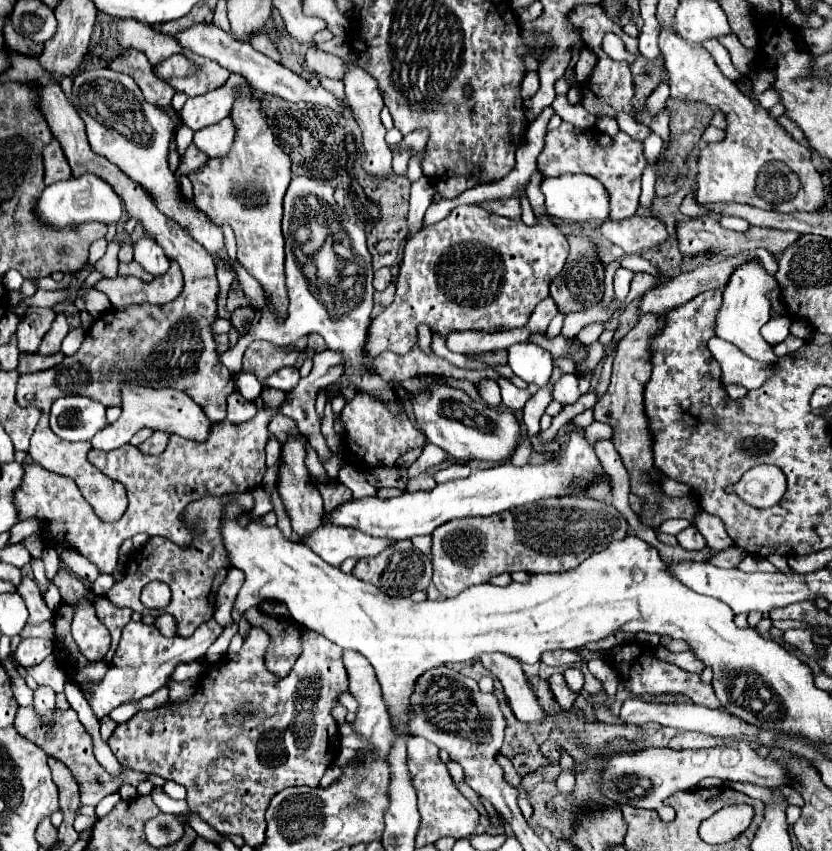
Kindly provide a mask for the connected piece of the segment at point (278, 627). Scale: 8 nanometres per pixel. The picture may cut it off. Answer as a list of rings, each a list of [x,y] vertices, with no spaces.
[[[252,608],[244,614],[252,626],[264,628],[272,636],[272,644],[266,652],[266,668],[276,676],[286,676],[292,670],[296,658],[302,654],[304,628],[292,618],[272,618],[262,614],[260,608]]]

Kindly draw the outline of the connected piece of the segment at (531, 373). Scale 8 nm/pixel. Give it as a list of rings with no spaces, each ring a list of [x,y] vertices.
[[[532,342],[526,344],[514,344],[508,350],[508,364],[512,372],[522,378],[526,384],[534,382],[538,388],[550,386],[550,392],[554,392],[554,386],[550,384],[552,376],[552,354]]]

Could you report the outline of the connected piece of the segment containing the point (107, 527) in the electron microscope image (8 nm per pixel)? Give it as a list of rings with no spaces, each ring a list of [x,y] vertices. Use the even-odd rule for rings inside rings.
[[[262,408],[252,420],[242,424],[222,420],[210,428],[208,440],[204,442],[192,442],[172,434],[164,454],[160,456],[144,456],[132,444],[124,444],[110,452],[90,450],[88,460],[106,476],[122,482],[128,492],[128,510],[118,522],[112,524],[102,522],[92,512],[92,506],[80,494],[72,478],[52,474],[36,464],[24,464],[26,474],[14,498],[20,520],[30,516],[44,518],[46,530],[50,532],[50,540],[54,544],[76,548],[104,574],[112,574],[118,568],[120,544],[138,532],[146,532],[148,536],[164,536],[188,548],[192,546],[192,528],[182,520],[182,512],[190,502],[204,496],[248,492],[260,486],[264,470],[268,468],[264,446],[268,442],[270,414],[270,410]]]

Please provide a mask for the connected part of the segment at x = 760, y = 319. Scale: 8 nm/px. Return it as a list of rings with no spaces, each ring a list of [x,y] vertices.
[[[748,258],[746,262],[742,262],[732,272],[732,276],[724,288],[724,302],[722,302],[722,308],[718,312],[718,320],[716,320],[716,336],[726,340],[726,342],[732,342],[746,356],[750,356],[754,360],[776,362],[778,356],[774,354],[772,346],[760,334],[760,326],[764,326],[770,320],[768,294],[772,290],[776,290],[776,286],[778,286],[776,278],[766,272],[760,258]]]

